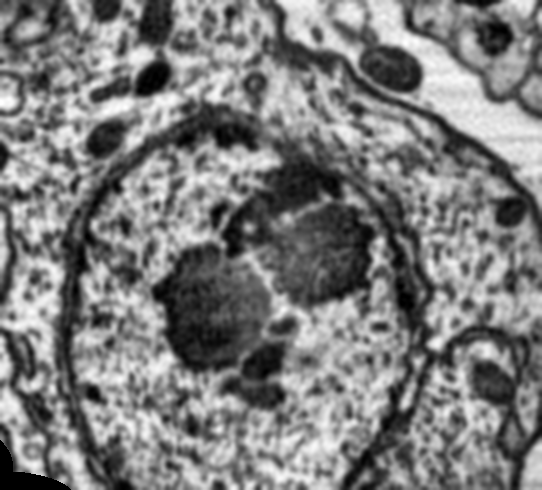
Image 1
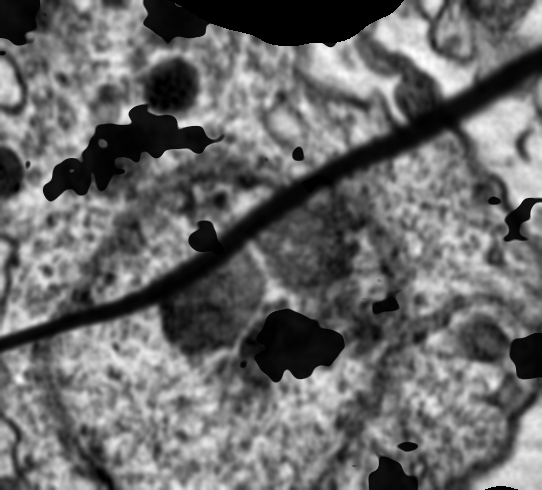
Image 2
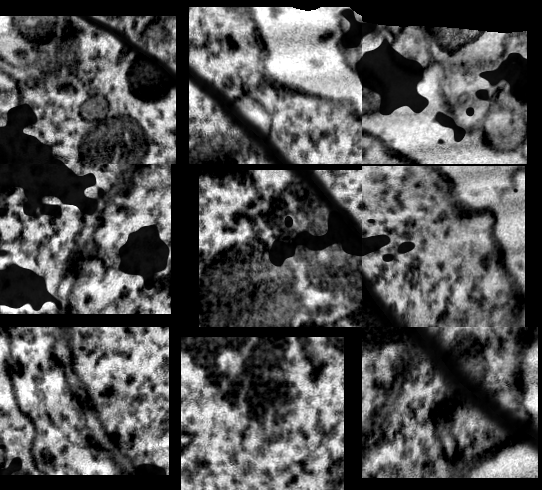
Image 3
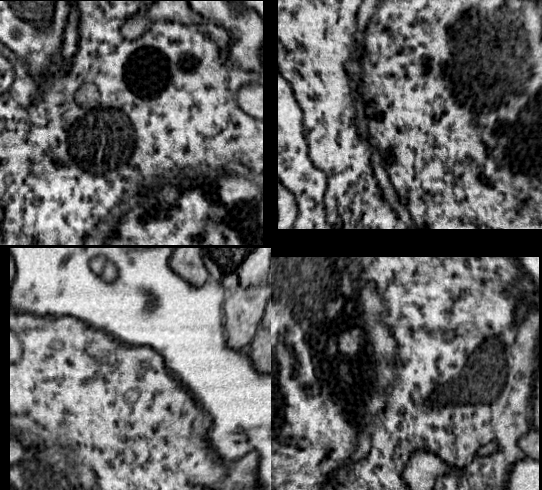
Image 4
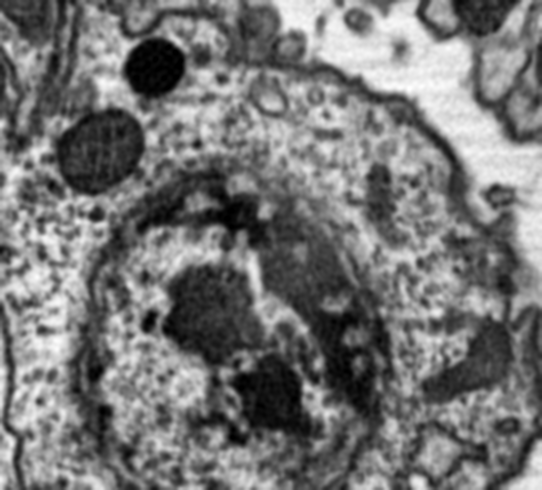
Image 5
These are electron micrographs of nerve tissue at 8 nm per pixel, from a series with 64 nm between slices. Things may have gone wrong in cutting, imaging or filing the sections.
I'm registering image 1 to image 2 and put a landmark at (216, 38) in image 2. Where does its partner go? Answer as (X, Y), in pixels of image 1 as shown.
(191, 21)

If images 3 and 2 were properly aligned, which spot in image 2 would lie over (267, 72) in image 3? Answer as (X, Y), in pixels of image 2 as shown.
(300, 77)

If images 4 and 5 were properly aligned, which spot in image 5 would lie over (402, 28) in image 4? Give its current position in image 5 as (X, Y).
(127, 283)

